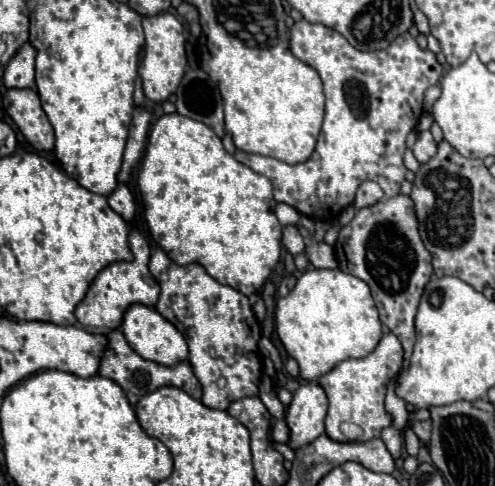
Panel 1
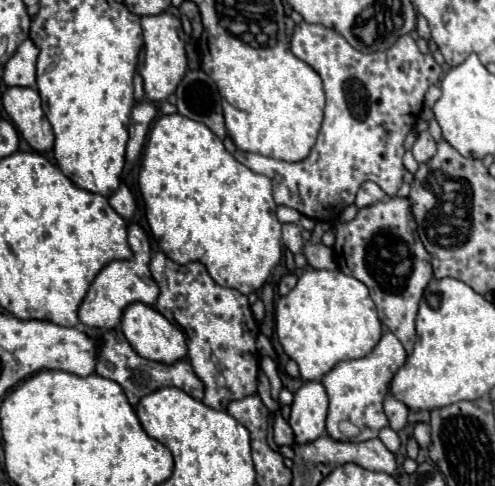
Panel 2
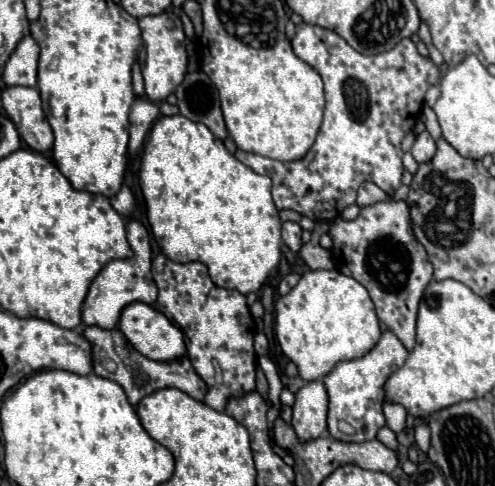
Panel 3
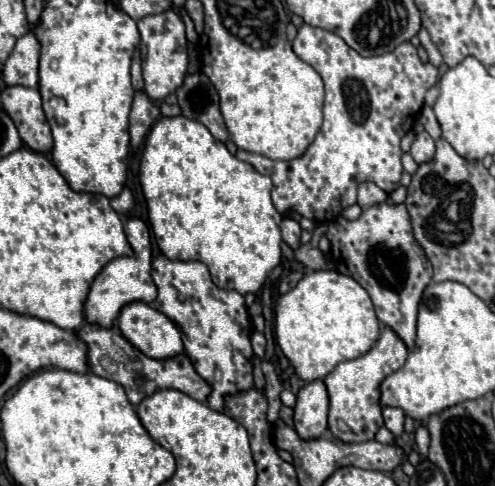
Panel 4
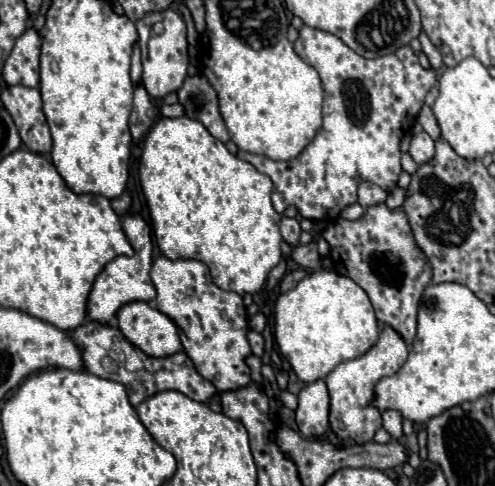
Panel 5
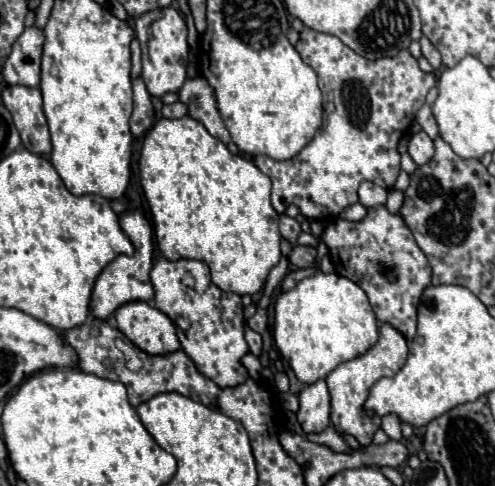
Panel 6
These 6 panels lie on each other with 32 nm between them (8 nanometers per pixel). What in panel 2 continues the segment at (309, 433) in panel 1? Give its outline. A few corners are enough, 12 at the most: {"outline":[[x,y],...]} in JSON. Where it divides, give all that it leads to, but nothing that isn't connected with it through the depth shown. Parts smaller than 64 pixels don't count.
{"outline":[[320,382],[294,394],[290,428],[294,444],[326,432],[328,396]]}

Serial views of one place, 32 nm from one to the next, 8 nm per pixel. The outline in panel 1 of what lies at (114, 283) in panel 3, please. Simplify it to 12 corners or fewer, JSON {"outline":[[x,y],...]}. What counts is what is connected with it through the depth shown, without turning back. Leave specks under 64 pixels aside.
{"outline":[[130,232],[132,262],[106,266],[74,316],[116,330],[132,304],[154,306],[150,246]]}

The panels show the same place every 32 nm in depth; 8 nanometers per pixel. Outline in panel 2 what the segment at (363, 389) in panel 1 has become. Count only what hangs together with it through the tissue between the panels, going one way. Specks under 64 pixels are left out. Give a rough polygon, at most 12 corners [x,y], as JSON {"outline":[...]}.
{"outline":[[386,332],[368,356],[322,378],[328,436],[350,420],[356,442],[388,426],[382,402],[406,352]]}

